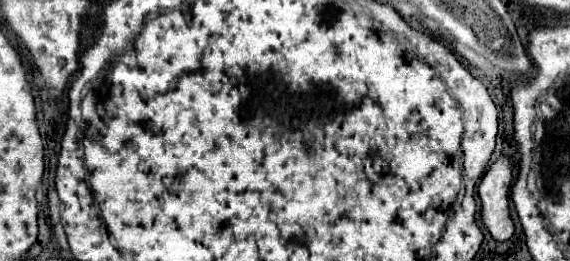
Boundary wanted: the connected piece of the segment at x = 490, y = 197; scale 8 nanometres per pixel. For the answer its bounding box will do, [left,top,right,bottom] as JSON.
[479,154,513,242]

